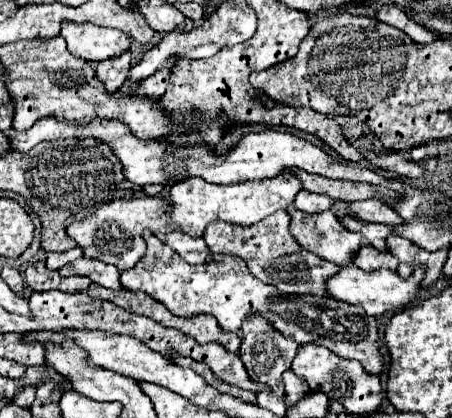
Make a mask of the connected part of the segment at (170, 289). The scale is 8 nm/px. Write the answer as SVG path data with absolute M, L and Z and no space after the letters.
M144 231L144 241L146 241L146 255L136 263L136 267L128 269L122 273L120 283L122 289L126 291L142 291L146 295L150 295L152 299L160 301L162 305L166 305L174 315L180 317L192 317L192 315L200 315L200 313L208 313L214 315L216 321L220 323L220 327L224 331L240 331L244 319L248 315L262 315L266 317L280 333L294 337L300 345L304 343L316 343L322 347L328 347L330 351L334 351L336 355L340 355L342 359L356 359L364 365L364 369L368 373L378 375L382 371L382 355L378 351L378 327L376 327L376 319L366 315L366 311L362 307L356 305L348 305L342 301L336 301L332 297L328 299L318 299L312 295L286 295L280 293L276 287L262 283L260 279L256 279L246 263L238 257L232 255L210 255L206 263L202 265L190 265L184 259L180 259L180 255L176 255L176 251L172 251L168 245L164 245L160 239L156 239L156 235L152 235L152 231Z

